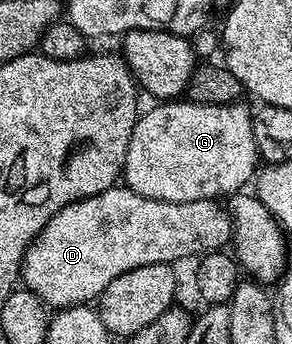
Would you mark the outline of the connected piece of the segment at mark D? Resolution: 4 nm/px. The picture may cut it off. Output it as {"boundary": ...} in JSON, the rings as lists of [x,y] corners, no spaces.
{"boundary":[[[114,186],[103,190],[99,194],[89,196],[85,200],[77,200],[74,204],[68,204],[60,208],[55,214],[55,218],[51,218],[51,222],[47,222],[47,226],[43,226],[43,230],[33,239],[31,246],[25,251],[25,257],[21,259],[19,276],[24,287],[35,293],[50,309],[73,308],[76,304],[89,304],[96,301],[102,290],[111,286],[111,282],[115,282],[115,278],[119,278],[119,274],[127,274],[127,270],[139,270],[139,266],[151,266],[152,264],[173,266],[176,265],[176,260],[185,260],[188,256],[197,258],[202,254],[224,249],[226,247],[224,244],[228,245],[232,239],[233,222],[230,213],[216,199],[195,202],[156,201],[155,198],[144,197],[143,194],[137,194],[135,190],[126,186]]]}

